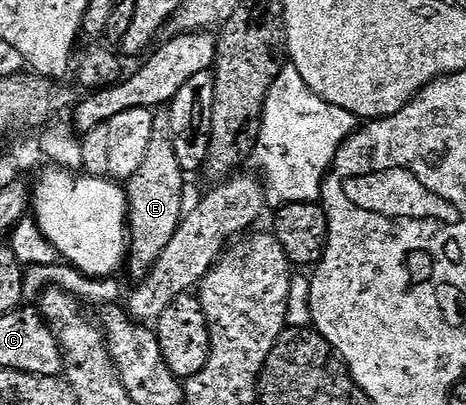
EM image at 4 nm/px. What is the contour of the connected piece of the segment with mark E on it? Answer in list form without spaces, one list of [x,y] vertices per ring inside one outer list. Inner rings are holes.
[[[164,109],[157,110],[152,116],[150,129],[150,146],[146,149],[146,158],[142,161],[138,173],[131,175],[126,181],[128,196],[128,253],[126,256],[126,271],[133,275],[136,281],[141,281],[154,269],[156,263],[161,262],[163,250],[170,244],[175,230],[186,211],[184,205],[184,180],[186,174],[178,163],[178,156],[174,149],[174,137],[171,131],[171,117]]]

